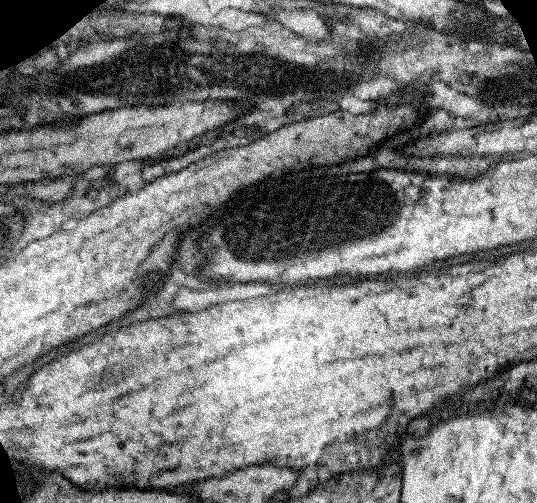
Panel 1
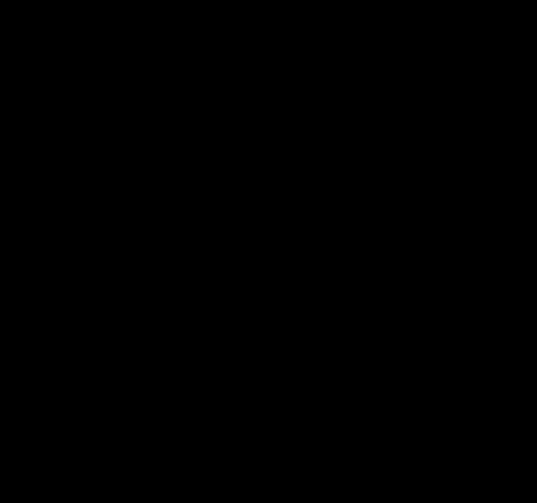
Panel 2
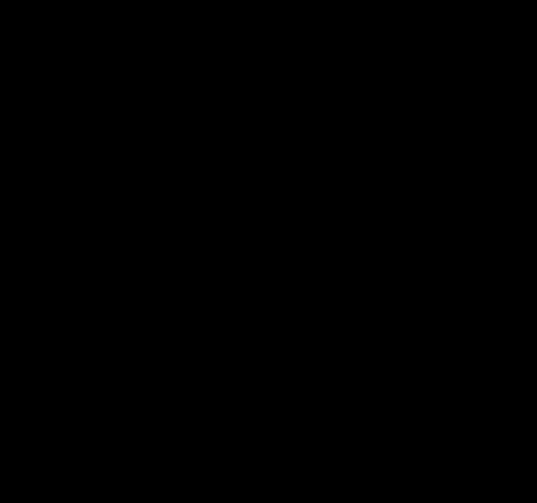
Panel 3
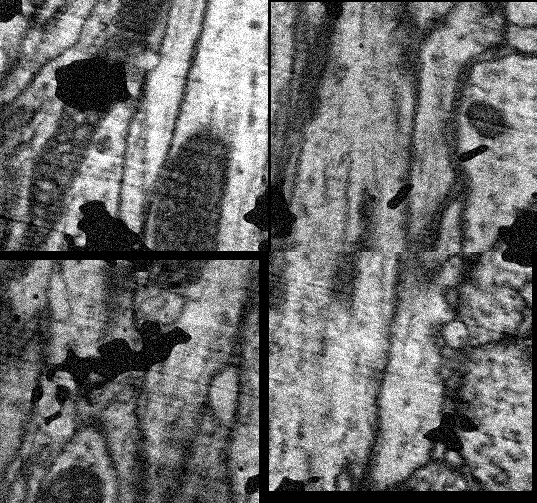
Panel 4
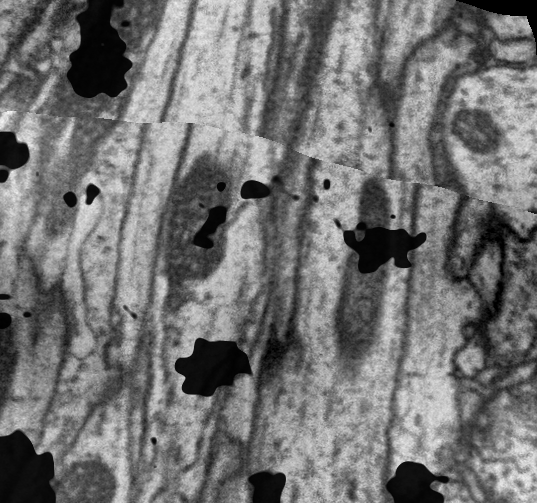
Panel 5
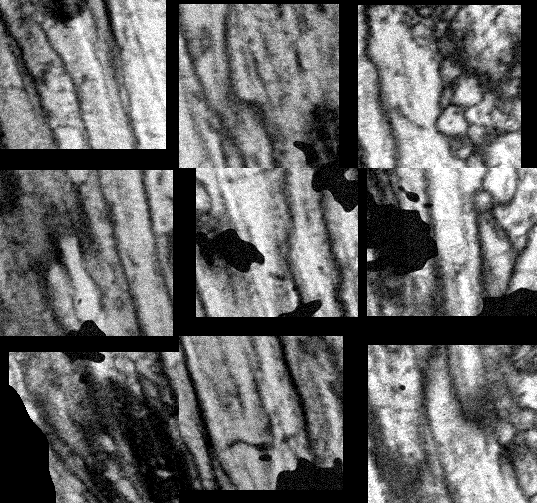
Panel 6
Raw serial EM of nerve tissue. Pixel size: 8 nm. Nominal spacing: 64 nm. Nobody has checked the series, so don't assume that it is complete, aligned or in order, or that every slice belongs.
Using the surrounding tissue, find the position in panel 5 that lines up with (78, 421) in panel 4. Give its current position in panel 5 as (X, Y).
(93, 416)

